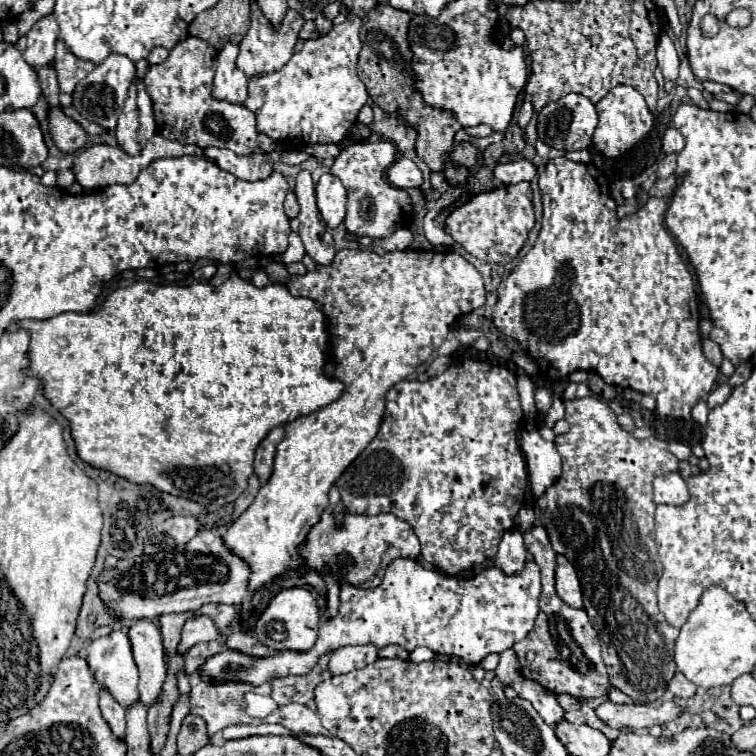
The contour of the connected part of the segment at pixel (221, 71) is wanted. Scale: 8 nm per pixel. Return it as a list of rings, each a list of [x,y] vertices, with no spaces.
[[[225,43],[217,57],[217,71],[213,81],[213,97],[231,103],[243,103],[247,99],[247,75],[237,69],[235,57],[239,53],[237,43]]]

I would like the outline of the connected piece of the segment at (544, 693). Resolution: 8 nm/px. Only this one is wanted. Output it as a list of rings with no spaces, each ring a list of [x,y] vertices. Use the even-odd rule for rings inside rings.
[[[519,677],[513,683],[513,689],[519,693],[521,699],[531,701],[531,705],[537,709],[537,713],[543,717],[547,725],[555,725],[563,717],[563,709],[557,703],[557,695],[549,693],[543,685],[537,685],[537,681],[529,681],[525,677]]]

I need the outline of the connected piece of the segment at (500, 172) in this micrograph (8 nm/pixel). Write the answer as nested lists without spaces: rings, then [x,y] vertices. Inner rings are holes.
[[[529,159],[513,161],[513,163],[499,163],[495,167],[495,177],[505,185],[515,185],[521,181],[531,181],[537,173],[537,167]]]

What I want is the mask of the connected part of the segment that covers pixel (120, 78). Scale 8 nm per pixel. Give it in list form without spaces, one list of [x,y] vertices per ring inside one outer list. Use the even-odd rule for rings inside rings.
[[[111,53],[103,63],[95,67],[93,73],[89,73],[85,79],[77,83],[73,91],[73,105],[87,121],[93,121],[105,129],[115,129],[117,117],[127,99],[127,89],[133,81],[135,81],[135,63],[125,55]]]

